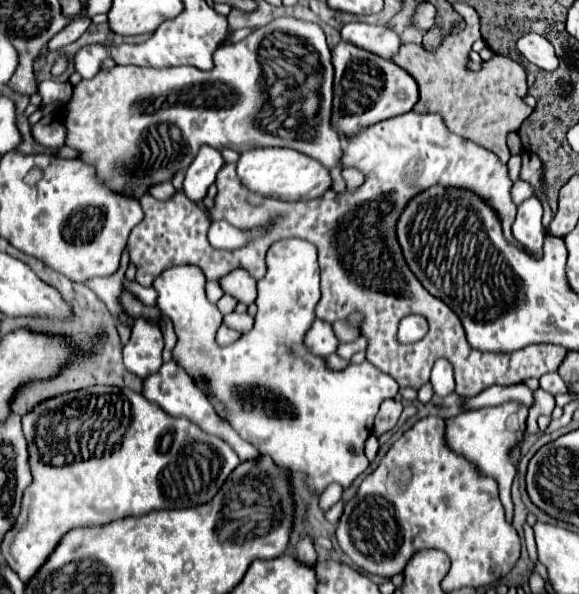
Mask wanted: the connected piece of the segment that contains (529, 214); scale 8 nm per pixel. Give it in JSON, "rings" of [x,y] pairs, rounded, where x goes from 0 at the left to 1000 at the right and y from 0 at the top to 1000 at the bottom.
{"rings":[[[914,332],[896,345],[893,369],[886,375],[886,399],[910,419],[927,426],[927,436],[938,429],[938,345],[927,332]]]}

